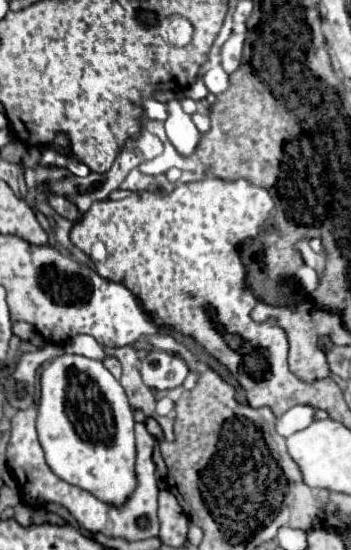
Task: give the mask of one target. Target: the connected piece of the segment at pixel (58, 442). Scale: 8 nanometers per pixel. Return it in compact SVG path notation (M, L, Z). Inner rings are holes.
M62 354L54 362L46 364L42 374L40 374L40 386L42 386L42 396L40 396L40 410L38 410L38 436L42 442L42 448L46 452L46 462L58 474L62 480L80 486L84 490L90 490L96 498L102 498L104 502L120 506L132 492L134 492L134 416L132 416L132 406L128 404L126 392L120 386L120 382L102 366L100 360L90 360L86 356L78 354Z

